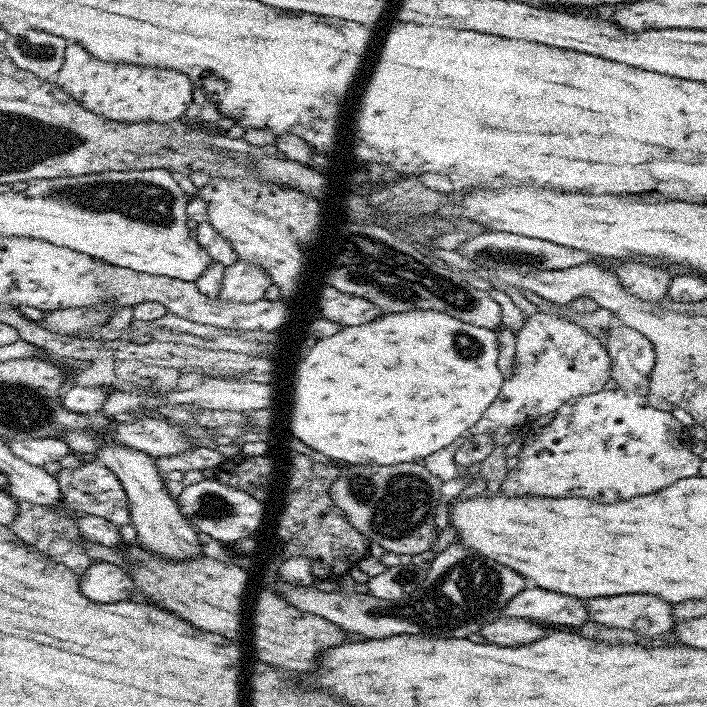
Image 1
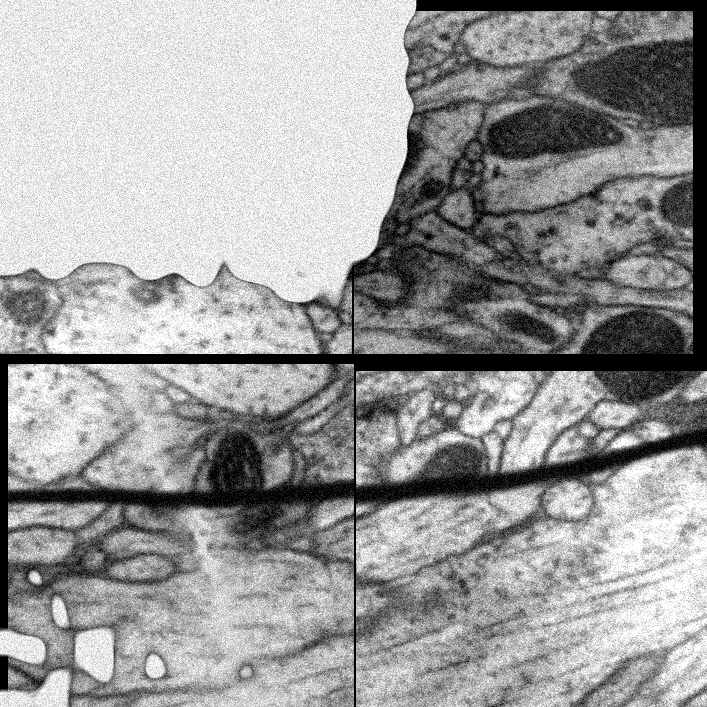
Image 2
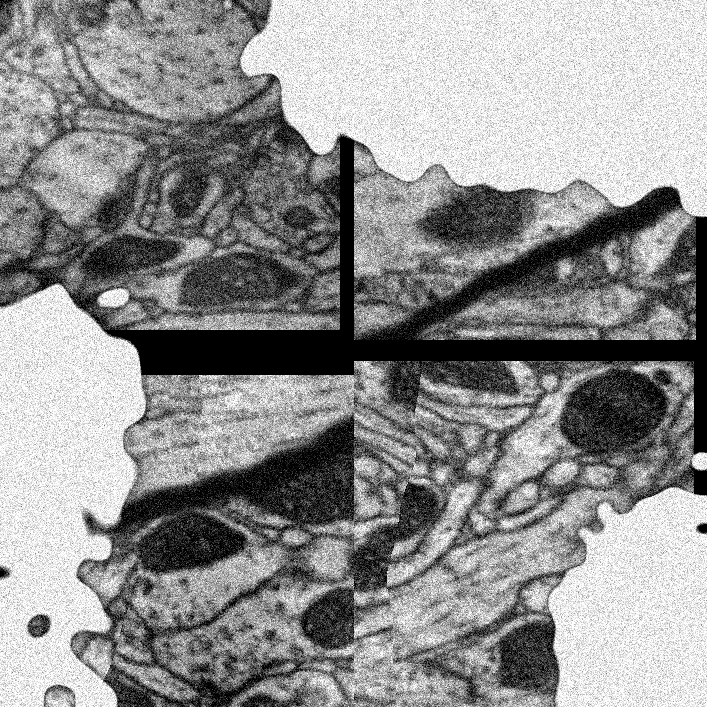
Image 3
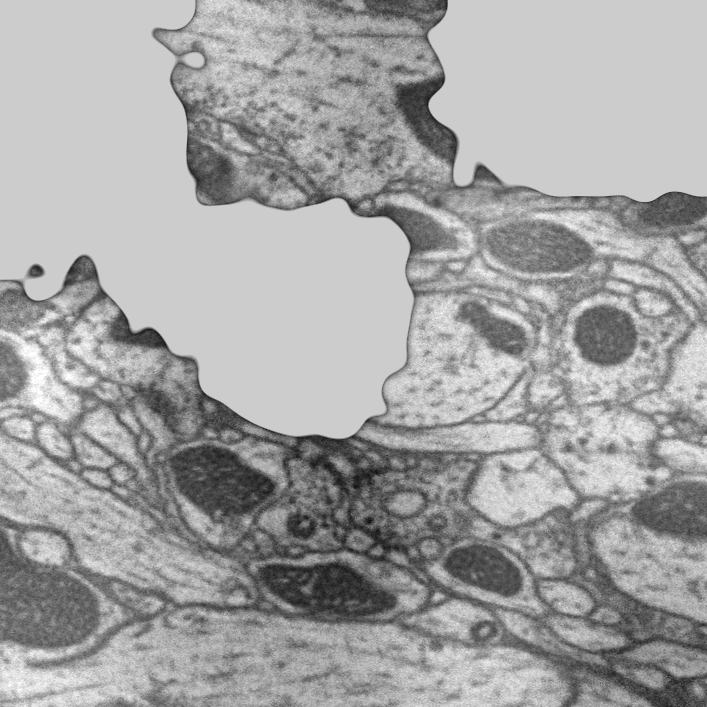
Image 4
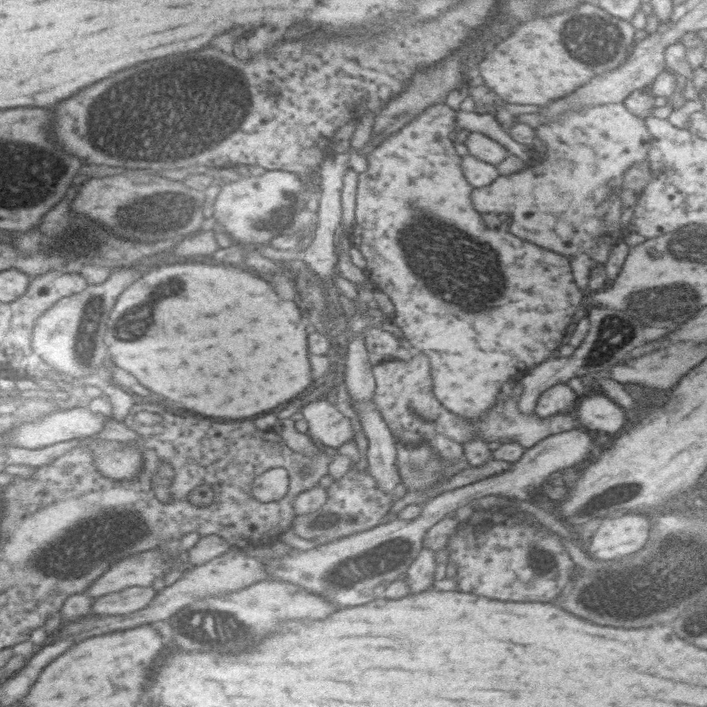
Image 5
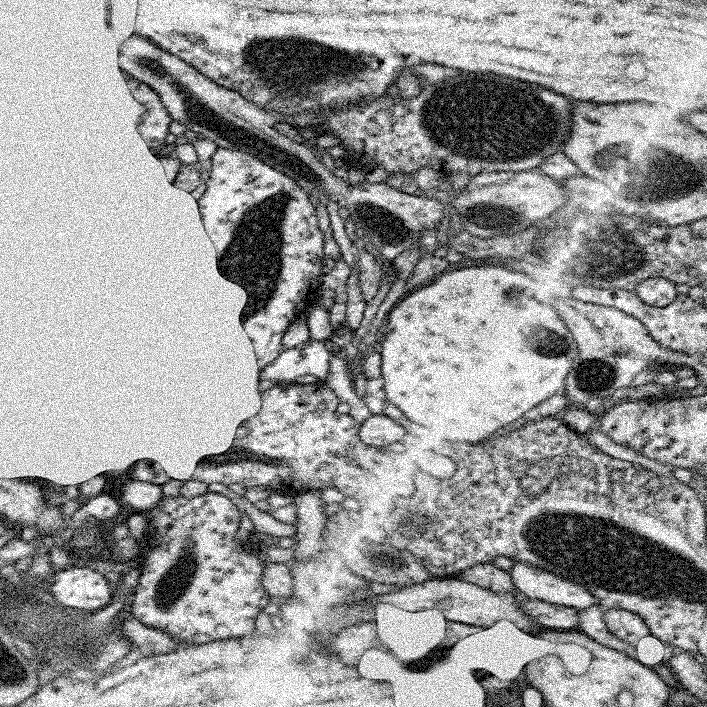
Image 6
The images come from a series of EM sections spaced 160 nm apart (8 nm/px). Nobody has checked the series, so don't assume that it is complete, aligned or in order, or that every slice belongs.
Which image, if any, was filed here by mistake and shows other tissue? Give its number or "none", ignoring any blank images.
none

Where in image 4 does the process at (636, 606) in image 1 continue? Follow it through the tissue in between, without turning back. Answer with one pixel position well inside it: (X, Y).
(569, 600)

